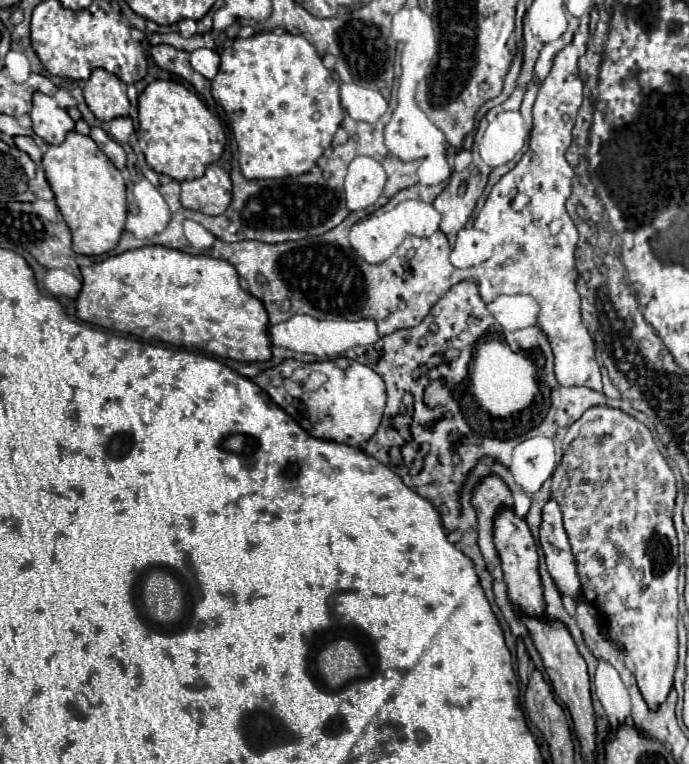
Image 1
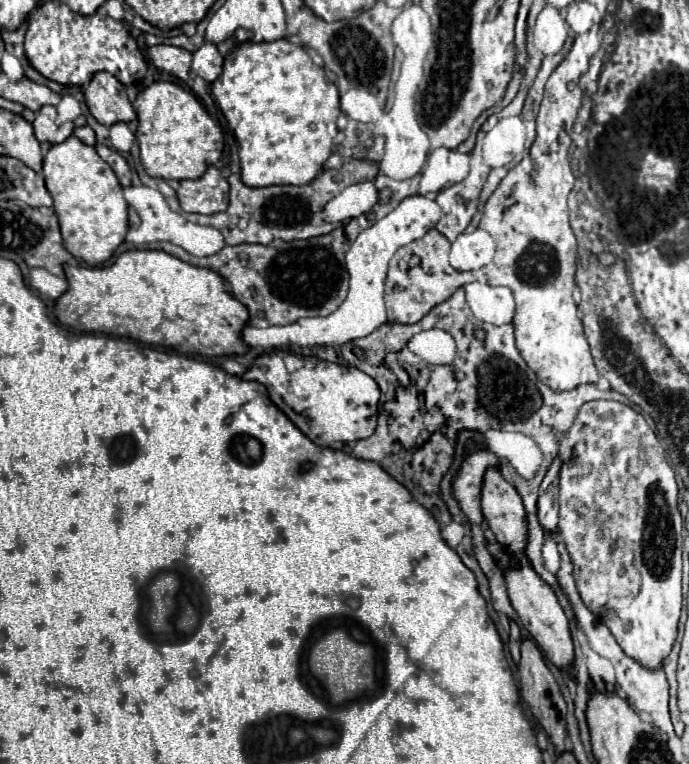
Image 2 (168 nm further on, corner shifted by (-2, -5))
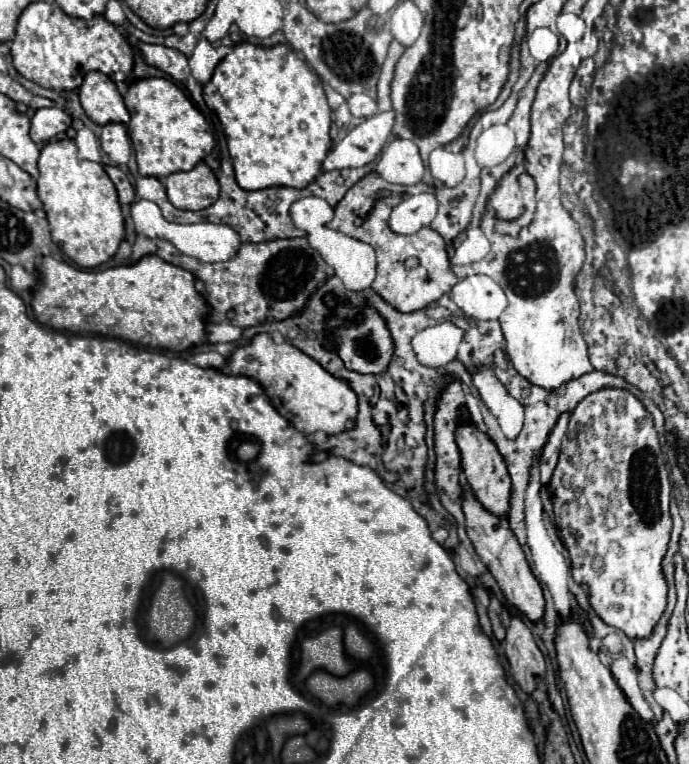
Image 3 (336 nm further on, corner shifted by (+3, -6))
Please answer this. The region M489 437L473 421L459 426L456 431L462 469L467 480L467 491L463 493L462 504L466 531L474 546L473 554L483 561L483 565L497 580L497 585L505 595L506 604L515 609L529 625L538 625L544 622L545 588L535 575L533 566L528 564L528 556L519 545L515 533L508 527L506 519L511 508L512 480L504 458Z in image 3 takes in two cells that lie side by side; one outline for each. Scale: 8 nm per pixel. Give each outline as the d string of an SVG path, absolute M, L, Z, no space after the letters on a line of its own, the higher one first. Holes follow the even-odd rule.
M473 421L459 426L456 431L456 441L461 451L462 469L467 480L466 490L473 495L475 500L493 516L505 520L509 516L511 508L512 480L504 458L497 451L496 445L490 436L479 430Z
M467 491L463 493L462 507L468 538L471 539L472 546L474 546L473 554L483 561L483 565L497 580L497 585L505 595L506 604L515 609L517 614L522 616L529 625L544 622L545 588L535 575L533 566L528 564L528 556L523 552L511 527L508 527L508 520L501 520L501 518L493 516Z

